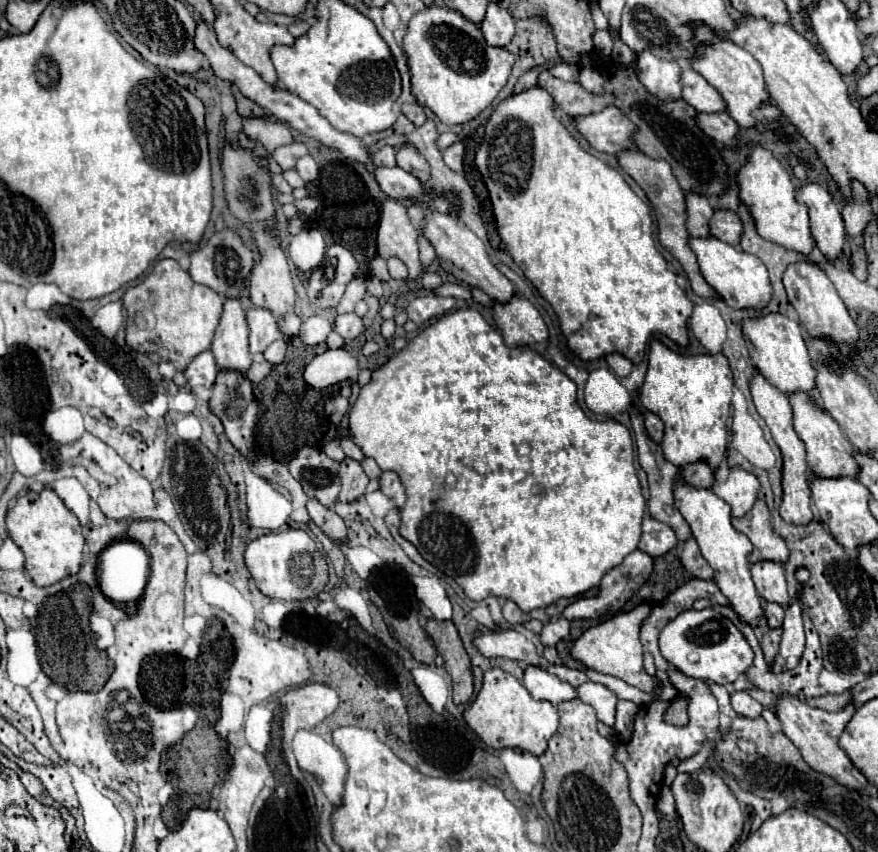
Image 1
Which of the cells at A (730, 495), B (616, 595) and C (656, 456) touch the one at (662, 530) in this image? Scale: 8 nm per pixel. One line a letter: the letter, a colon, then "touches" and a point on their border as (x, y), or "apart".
A: apart
B: touches (645, 552)
C: touches (665, 523)

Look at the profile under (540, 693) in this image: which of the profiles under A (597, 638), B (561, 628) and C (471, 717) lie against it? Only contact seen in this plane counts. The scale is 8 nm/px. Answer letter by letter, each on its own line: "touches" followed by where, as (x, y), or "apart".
A: apart
B: apart
C: touches (537, 699)

